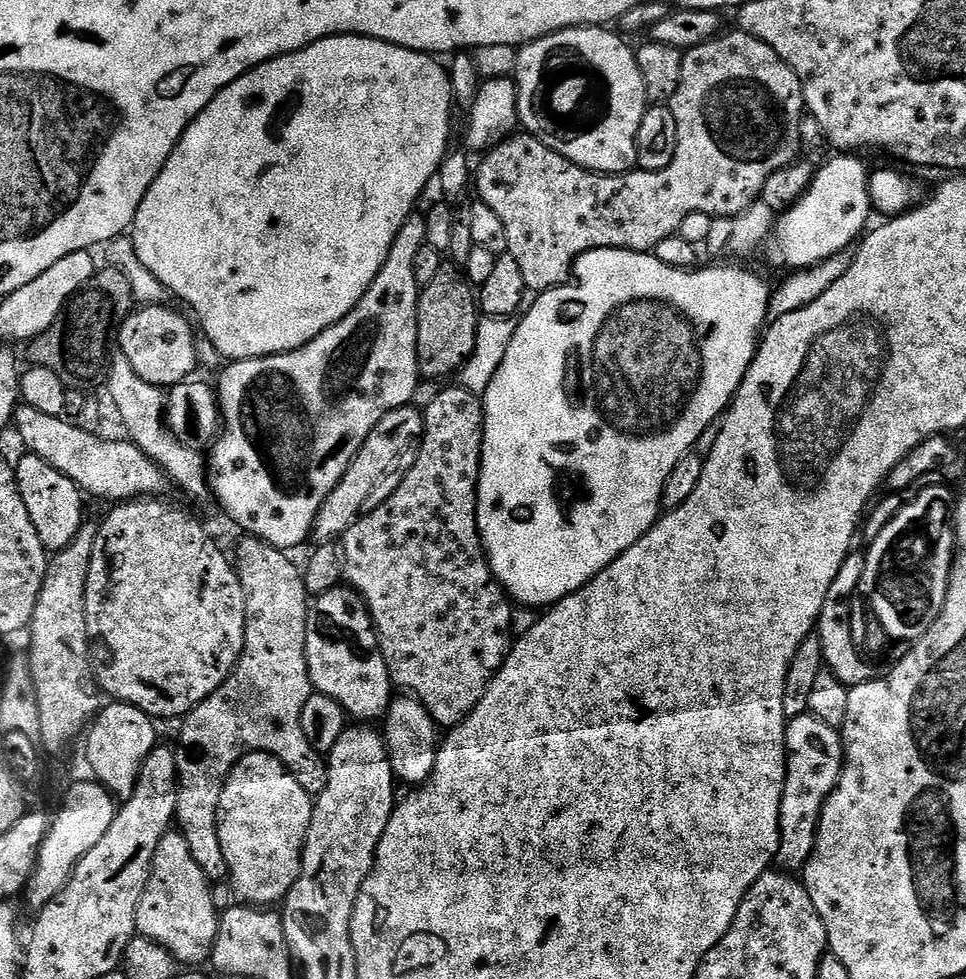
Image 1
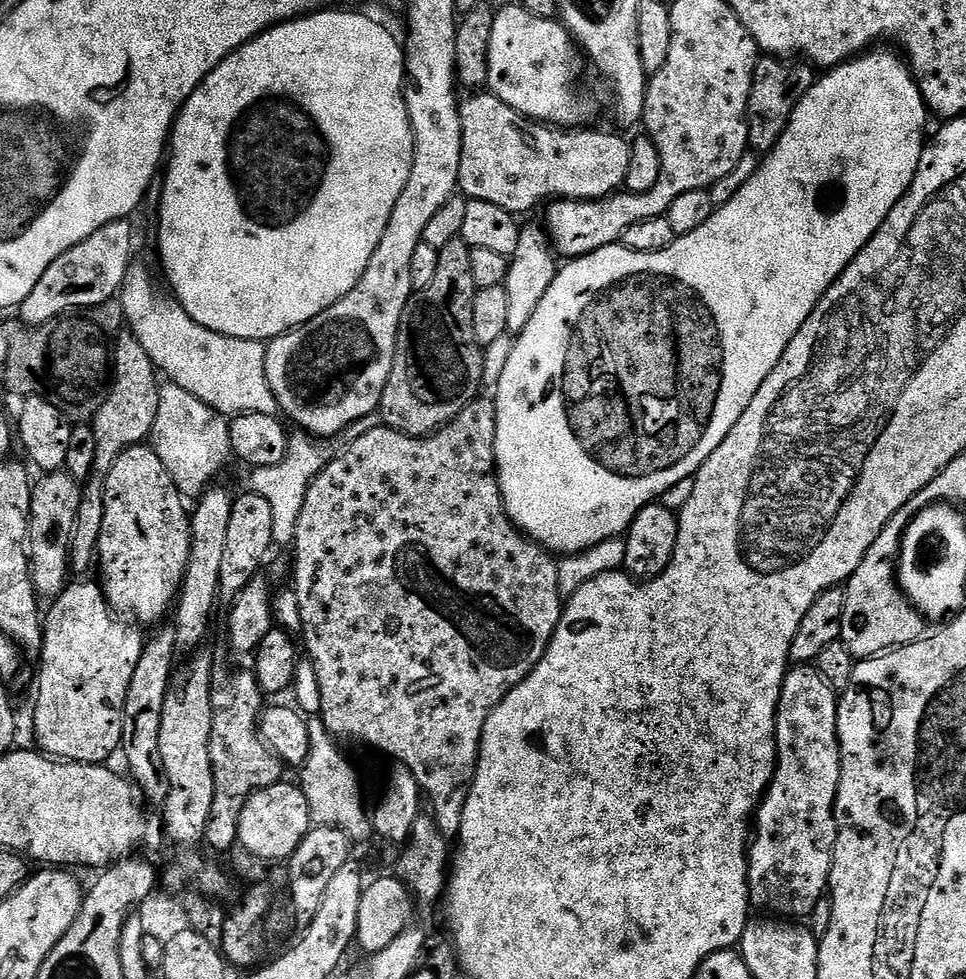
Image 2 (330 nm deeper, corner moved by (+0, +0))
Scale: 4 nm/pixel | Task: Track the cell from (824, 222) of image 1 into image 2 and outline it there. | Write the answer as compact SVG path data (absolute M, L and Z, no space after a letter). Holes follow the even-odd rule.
M872 50L867 54L857 55L853 59L845 60L838 67L825 71L813 84L812 89L804 95L802 102L798 102L798 106L794 106L794 114L790 114L790 123L786 126L782 138L778 138L776 145L757 163L751 178L736 191L734 198L730 198L730 202L719 205L713 211L712 216L708 217L706 222L702 226L698 226L692 233L677 236L675 242L669 248L657 252L635 252L620 244L611 244L602 250L594 250L590 254L579 256L577 260L569 260L557 271L550 290L546 290L542 302L538 302L530 322L526 322L524 329L515 337L510 362L506 362L506 370L502 370L502 378L494 390L496 402L496 474L500 477L500 493L504 499L504 509L508 511L508 517L516 523L517 528L525 536L532 537L537 544L547 548L553 554L585 552L590 546L598 546L598 542L623 537L627 533L628 527L634 522L638 510L642 510L647 504L659 501L664 493L670 490L670 486L674 486L683 480L693 479L698 469L706 462L706 458L710 458L710 454L714 454L714 450L718 450L718 446L722 446L726 434L730 434L730 430L734 430L734 422L738 422L738 418L742 418L746 406L750 406L754 394L758 394L758 386L762 386L762 382L766 382L766 378L770 378L770 370L774 370L774 366L778 366L786 346L790 346L794 334L798 334L798 330L802 330L806 318L810 318L814 306L818 306L820 299L828 293L829 286L843 274L846 266L850 266L853 258L868 245L870 238L874 238L874 234L880 229L882 222L886 222L890 210L894 210L894 206L898 206L901 198L908 193L914 182L914 174L918 170L918 162L922 158L926 147L924 127L928 124L930 113L928 105L924 103L920 93L920 85L912 77L912 70L907 63L899 55L896 57L892 52L876 51Z

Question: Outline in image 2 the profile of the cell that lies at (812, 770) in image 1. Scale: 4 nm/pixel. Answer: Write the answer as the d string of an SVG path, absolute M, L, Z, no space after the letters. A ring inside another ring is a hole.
M792 666L784 675L782 694L776 711L776 773L770 786L764 792L764 799L756 810L754 817L754 835L750 840L748 850L748 899L753 909L761 908L761 913L771 914L776 918L808 918L811 917L814 906L825 899L829 891L828 879L832 869L832 859L836 849L836 795L840 781L840 739L838 738L838 693L832 689L830 682L822 678L815 666Z

